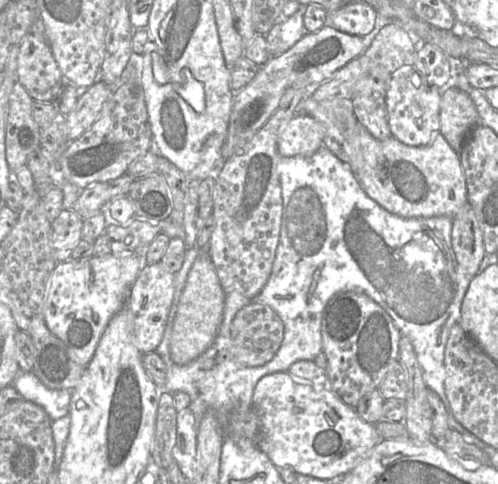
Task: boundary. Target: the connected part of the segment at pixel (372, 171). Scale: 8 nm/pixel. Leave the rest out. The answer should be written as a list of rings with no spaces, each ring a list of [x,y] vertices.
[[[360,127],[364,166],[358,181],[365,193],[388,212],[403,218],[454,218],[468,202],[467,184],[459,153],[437,133],[427,146],[408,146],[393,136],[380,141]]]

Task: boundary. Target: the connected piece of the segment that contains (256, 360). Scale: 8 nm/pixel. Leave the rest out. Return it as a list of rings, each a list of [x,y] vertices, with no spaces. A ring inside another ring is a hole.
[[[251,303],[241,308],[231,325],[231,354],[239,366],[259,367],[275,356],[284,336],[284,325],[269,306]]]

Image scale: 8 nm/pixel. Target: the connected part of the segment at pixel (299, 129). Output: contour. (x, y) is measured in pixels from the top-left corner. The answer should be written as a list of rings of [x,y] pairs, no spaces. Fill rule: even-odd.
[[[297,112],[281,132],[277,150],[284,157],[312,156],[321,146],[324,127],[306,113]]]

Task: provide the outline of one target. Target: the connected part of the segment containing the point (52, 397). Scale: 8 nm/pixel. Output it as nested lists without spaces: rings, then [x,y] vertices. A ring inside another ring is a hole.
[[[21,369],[12,386],[25,400],[41,406],[52,421],[69,415],[73,390],[49,388],[34,372]]]

